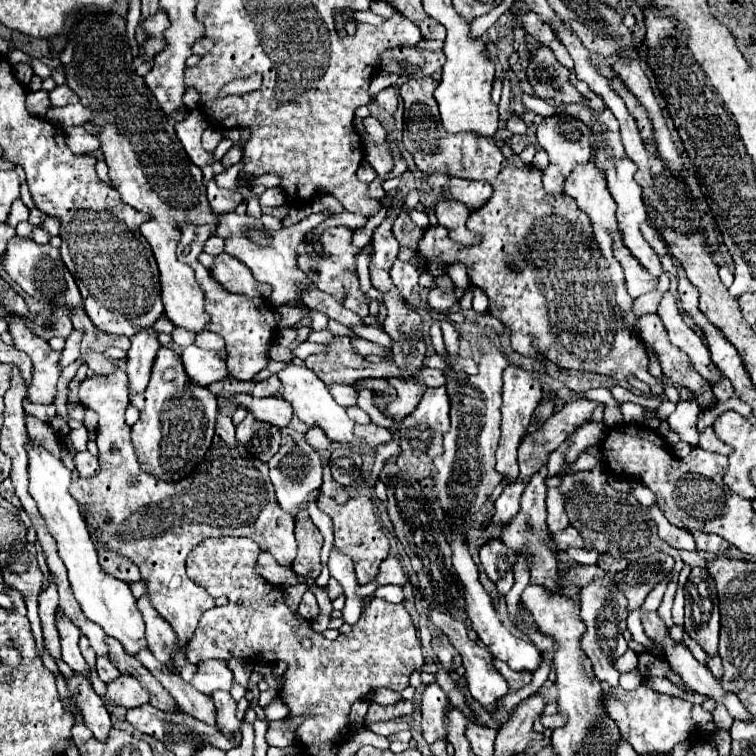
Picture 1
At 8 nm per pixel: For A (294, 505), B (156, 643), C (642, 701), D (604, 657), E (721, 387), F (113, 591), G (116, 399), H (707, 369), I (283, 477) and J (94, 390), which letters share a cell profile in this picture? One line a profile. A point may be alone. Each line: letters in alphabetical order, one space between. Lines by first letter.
A I
B
C
D
E
F
G J
H

